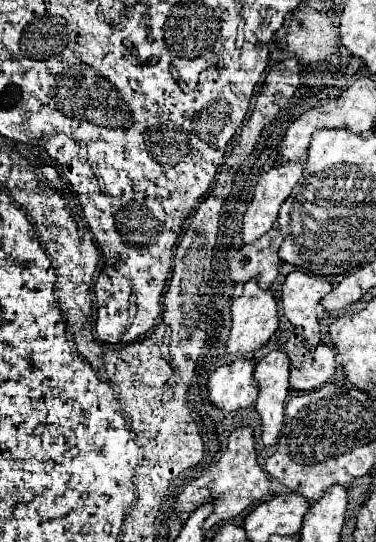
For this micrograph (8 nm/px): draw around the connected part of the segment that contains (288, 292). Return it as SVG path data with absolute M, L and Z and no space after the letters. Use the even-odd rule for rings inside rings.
M301 271L289 273L281 289L283 313L287 321L295 327L301 327L305 335L319 333L317 305L331 289L333 287L325 277Z

